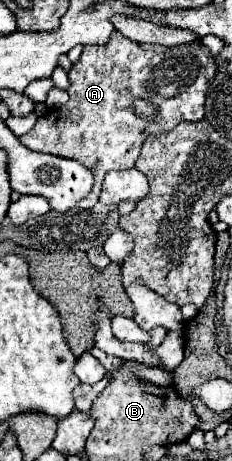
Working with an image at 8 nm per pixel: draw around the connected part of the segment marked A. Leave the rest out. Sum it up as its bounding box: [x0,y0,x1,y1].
[20,31,214,209]

